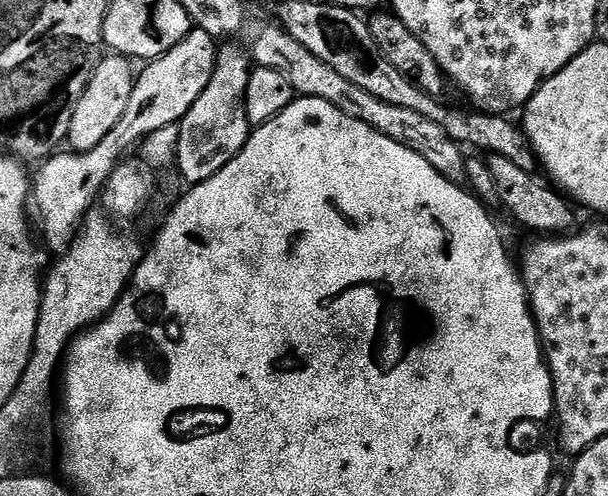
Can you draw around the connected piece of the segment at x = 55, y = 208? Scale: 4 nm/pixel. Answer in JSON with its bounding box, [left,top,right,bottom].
[32,27,220,253]

